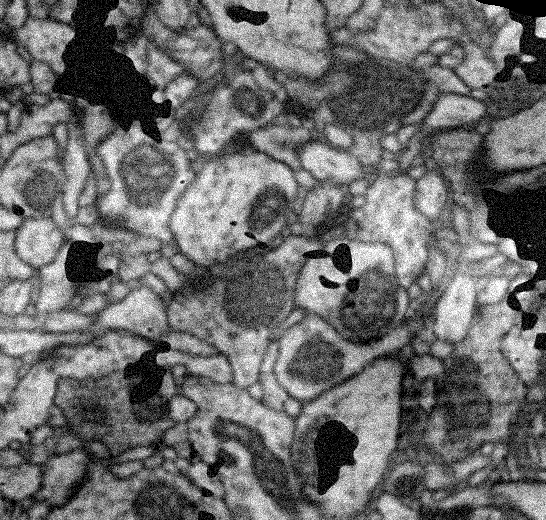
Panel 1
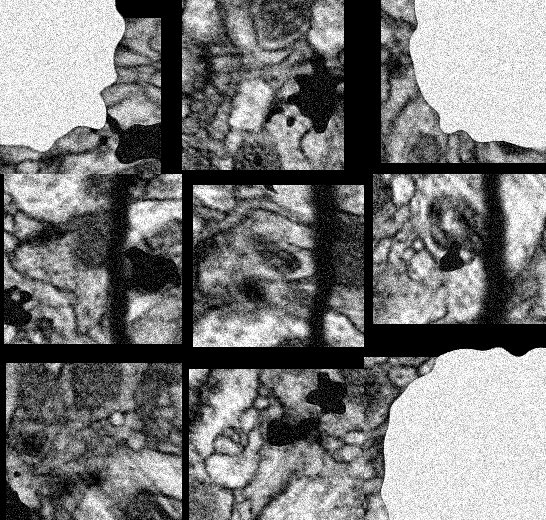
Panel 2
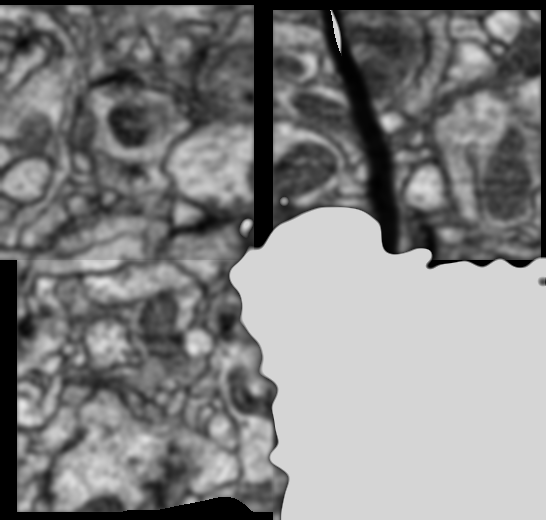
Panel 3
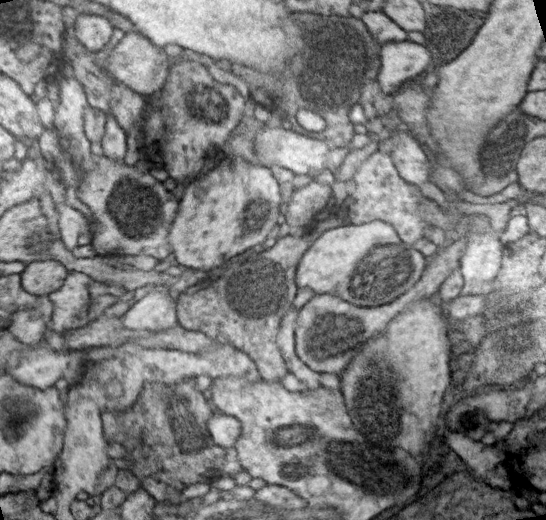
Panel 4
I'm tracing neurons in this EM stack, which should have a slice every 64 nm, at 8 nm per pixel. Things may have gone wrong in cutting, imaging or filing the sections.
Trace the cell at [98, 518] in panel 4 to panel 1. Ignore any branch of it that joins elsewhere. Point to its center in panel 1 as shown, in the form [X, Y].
[20, 483]

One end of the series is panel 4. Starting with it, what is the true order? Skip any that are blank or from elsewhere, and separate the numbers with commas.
4, 1, 2, 3

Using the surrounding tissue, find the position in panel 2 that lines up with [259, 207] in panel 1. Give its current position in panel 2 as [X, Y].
[106, 174]

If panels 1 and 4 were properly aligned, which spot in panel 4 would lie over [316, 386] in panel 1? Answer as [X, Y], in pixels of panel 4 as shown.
[345, 356]

